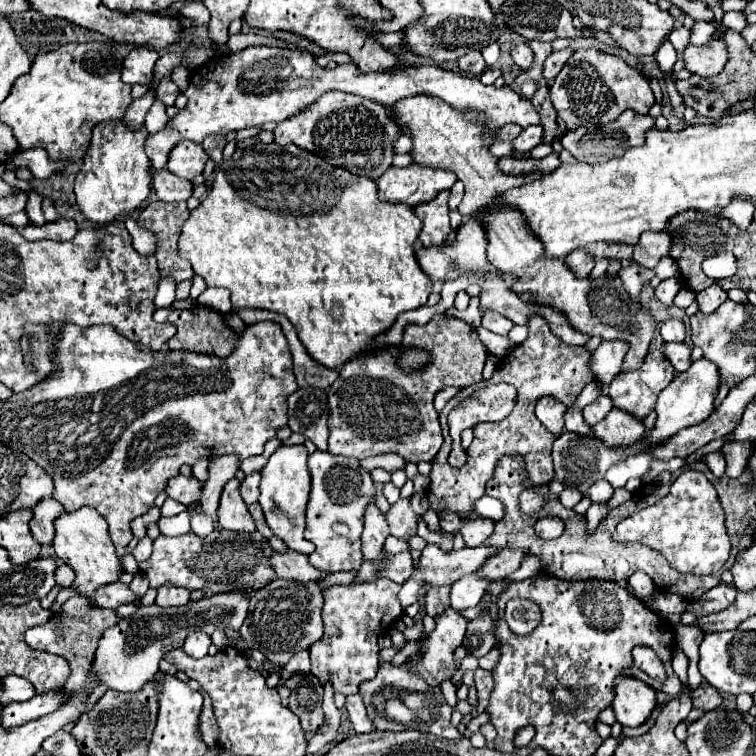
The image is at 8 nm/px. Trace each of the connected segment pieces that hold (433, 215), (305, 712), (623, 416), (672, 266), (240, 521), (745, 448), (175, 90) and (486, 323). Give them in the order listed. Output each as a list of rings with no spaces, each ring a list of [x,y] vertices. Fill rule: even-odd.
[[[443,190],[435,198],[435,202],[425,202],[423,206],[415,206],[415,214],[423,222],[423,228],[419,232],[419,240],[425,248],[443,244],[449,238],[449,234],[453,232],[451,224],[449,224],[447,198],[449,198],[449,190]]]
[[[297,672],[291,678],[283,680],[283,686],[291,692],[289,696],[289,708],[299,714],[303,722],[303,730],[317,730],[323,724],[323,710],[321,710],[321,698],[323,698],[323,686],[319,678],[313,674]]]
[[[613,408],[605,420],[593,426],[593,434],[607,446],[629,446],[645,434],[645,424],[641,418]]]
[[[661,258],[661,260],[657,262],[657,266],[655,266],[655,276],[657,276],[659,280],[665,280],[667,276],[675,276],[675,278],[679,278],[675,260],[673,260],[673,258]]]
[[[237,478],[227,482],[227,486],[223,488],[221,506],[219,506],[219,524],[231,532],[243,532],[243,534],[255,532],[255,524],[248,512],[248,506],[239,494]]]
[[[729,442],[723,446],[723,454],[727,460],[727,476],[729,478],[739,478],[743,474],[743,464],[747,464],[747,458],[751,454],[751,450],[755,448],[755,444],[747,442]]]
[[[163,78],[157,88],[157,100],[163,102],[165,106],[173,106],[177,94],[179,94],[179,86],[175,82],[171,82],[171,78]]]
[[[487,310],[483,312],[483,320],[481,320],[481,326],[495,332],[495,334],[501,334],[501,336],[507,336],[507,332],[513,328],[513,322],[505,316],[501,316],[499,312],[495,310]]]

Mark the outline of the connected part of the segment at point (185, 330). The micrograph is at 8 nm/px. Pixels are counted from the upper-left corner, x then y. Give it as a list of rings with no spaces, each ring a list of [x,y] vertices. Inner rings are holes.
[[[193,306],[189,310],[173,310],[173,308],[161,308],[153,314],[155,322],[169,322],[177,328],[175,336],[167,342],[171,350],[191,350],[191,352],[203,352],[203,354],[215,354],[225,356],[235,348],[237,334],[225,326],[223,314],[215,310],[207,310],[203,306]]]

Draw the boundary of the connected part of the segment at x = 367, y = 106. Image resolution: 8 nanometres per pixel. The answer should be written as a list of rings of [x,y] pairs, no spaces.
[[[327,92],[299,114],[279,122],[273,136],[277,144],[297,144],[355,176],[377,180],[393,162],[393,142],[401,130],[383,104],[347,92]]]

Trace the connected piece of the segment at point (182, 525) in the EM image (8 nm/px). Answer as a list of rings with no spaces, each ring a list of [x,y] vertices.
[[[185,510],[177,516],[171,518],[161,518],[159,520],[159,530],[167,536],[181,536],[181,534],[189,534],[191,532],[191,510]]]

